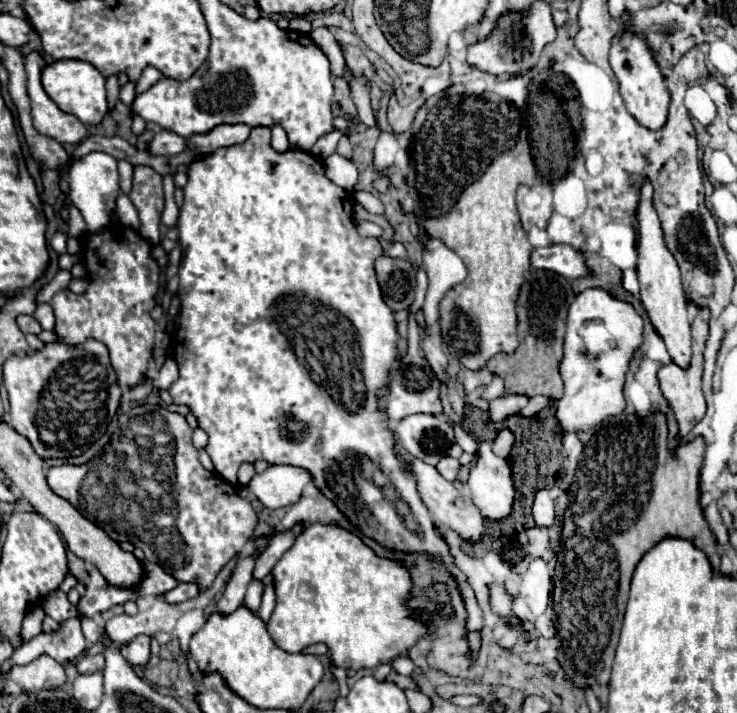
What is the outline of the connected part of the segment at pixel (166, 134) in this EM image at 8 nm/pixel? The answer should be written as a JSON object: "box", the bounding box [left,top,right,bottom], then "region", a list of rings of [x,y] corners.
{"box":[150,130,184,154],"region":[[[162,130],[154,136],[152,144],[150,144],[150,152],[152,154],[178,154],[184,150],[184,140],[170,132],[170,130]]]}

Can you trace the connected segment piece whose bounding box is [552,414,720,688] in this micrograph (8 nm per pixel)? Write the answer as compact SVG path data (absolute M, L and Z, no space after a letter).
M628 414L628 416L622 416L620 420L612 420L604 424L602 430L596 430L592 434L590 446L580 458L580 464L576 470L576 482L572 490L568 492L570 504L566 512L568 514L572 512L572 516L576 516L576 512L590 512L590 520L594 520L594 516L602 516L602 524L580 522L580 520L564 522L562 566L566 570L562 570L562 574L554 578L556 584L554 584L554 598L552 598L554 626L556 626L556 636L560 638L558 662L564 670L566 680L572 680L576 688L588 688L592 684L598 684L598 686L608 684L620 628L624 622L630 580L632 580L634 568L654 544L658 544L666 536L678 536L684 540L690 540L694 542L696 548L706 552L714 572L718 572L720 568L716 540L700 508L698 478L700 478L702 460L704 460L704 440L694 438L692 442L678 446L676 452L670 452L666 446L666 436L668 432L666 432L664 414L654 414L650 422L648 420L644 422L638 416Z

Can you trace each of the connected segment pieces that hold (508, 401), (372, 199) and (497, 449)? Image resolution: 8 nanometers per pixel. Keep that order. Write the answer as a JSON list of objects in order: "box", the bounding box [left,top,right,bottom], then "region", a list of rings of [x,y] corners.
[{"box":[490,396,528,420],"region":[[[502,396],[502,398],[496,398],[490,402],[490,418],[492,420],[504,420],[512,414],[518,414],[524,406],[528,404],[528,398],[526,396]]]},{"box":[354,192,384,214],"region":[[[354,192],[354,198],[356,198],[356,202],[360,202],[368,212],[372,212],[372,214],[384,214],[384,206],[382,206],[382,202],[380,202],[374,194],[370,194],[370,192]]]},{"box":[492,430,514,458],"region":[[[508,430],[498,432],[496,440],[492,442],[492,452],[496,456],[500,456],[500,458],[506,458],[510,454],[510,450],[512,450],[512,440],[514,440],[514,436]]]}]

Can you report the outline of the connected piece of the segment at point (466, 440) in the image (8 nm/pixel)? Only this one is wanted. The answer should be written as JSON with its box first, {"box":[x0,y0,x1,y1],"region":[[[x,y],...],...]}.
{"box":[454,422,480,456],"region":[[[458,422],[454,424],[454,430],[456,430],[456,432],[454,432],[454,434],[456,434],[456,442],[462,446],[462,450],[468,452],[468,454],[472,454],[472,456],[478,456],[478,452],[480,452],[480,442],[474,440],[472,436],[468,436]]]}

